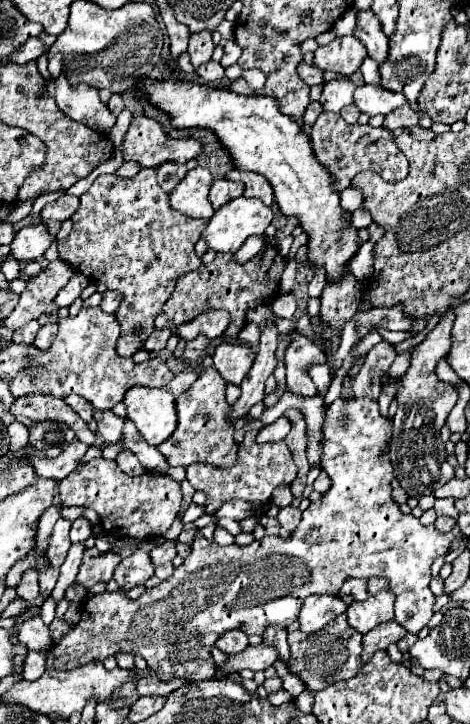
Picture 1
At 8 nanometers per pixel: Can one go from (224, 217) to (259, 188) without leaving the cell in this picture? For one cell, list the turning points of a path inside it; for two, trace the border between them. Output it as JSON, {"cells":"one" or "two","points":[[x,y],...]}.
{"cells":"two","points":[[243,196],[247,198],[257,198],[257,200],[262,200],[264,205],[272,207]]}

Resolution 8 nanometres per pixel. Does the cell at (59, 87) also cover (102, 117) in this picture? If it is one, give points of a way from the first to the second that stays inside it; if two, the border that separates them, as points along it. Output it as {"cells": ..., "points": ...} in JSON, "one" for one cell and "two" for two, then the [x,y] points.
{"cells":"one","points":[[102,110]]}

